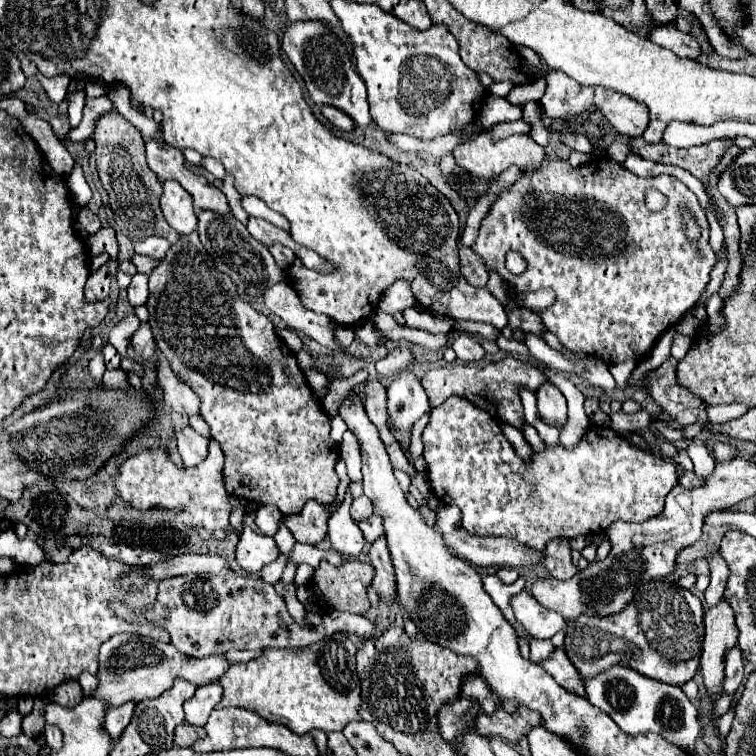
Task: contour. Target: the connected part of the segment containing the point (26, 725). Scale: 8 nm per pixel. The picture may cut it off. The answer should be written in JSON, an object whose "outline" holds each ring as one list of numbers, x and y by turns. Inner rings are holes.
{"outline":[[36,700,32,712,22,718,22,732,24,732,26,736,30,736,30,738,34,738,34,736,38,736,40,732,44,732,42,706,44,706,44,702,42,702,42,700]]}

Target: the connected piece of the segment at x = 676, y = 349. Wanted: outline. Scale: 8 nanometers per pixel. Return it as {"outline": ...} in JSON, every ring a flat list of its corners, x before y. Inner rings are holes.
{"outline":[[676,334,674,342,672,342,672,358,682,360,682,358,686,356,686,352,690,350,690,346,692,346,692,342,690,342,690,338,688,338,688,336]]}

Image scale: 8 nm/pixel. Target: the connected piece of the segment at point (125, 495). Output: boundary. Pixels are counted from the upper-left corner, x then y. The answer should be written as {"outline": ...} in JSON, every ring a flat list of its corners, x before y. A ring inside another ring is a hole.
{"outline":[[210,440,208,446,208,456,206,460,196,466,196,468,178,468,170,454,166,452,164,446,144,446,138,454,126,458,120,466,118,466,118,472,114,476,114,488,118,492,118,496,132,504,136,510,152,510,152,508,162,508,162,510,172,510,172,512,186,512,192,516,192,522,196,528,202,528,210,538,216,538,216,540,224,540,226,538,226,532,230,528,230,514,236,506,244,506,244,512,248,512,248,502,246,500,238,500,238,498,232,498,226,494,226,490,222,488,222,480,220,480,220,472,222,472,222,466,224,466,224,456,222,456,222,449,218,442]]}

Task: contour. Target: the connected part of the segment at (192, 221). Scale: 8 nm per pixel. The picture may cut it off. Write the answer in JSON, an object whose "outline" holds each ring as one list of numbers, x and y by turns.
{"outline":[[174,180,164,182,160,206,162,206,164,218,168,220,168,224,180,234,190,234,196,230,198,216,194,212,192,198,190,194,186,194,186,190,182,190,182,186,178,186,178,182]]}

